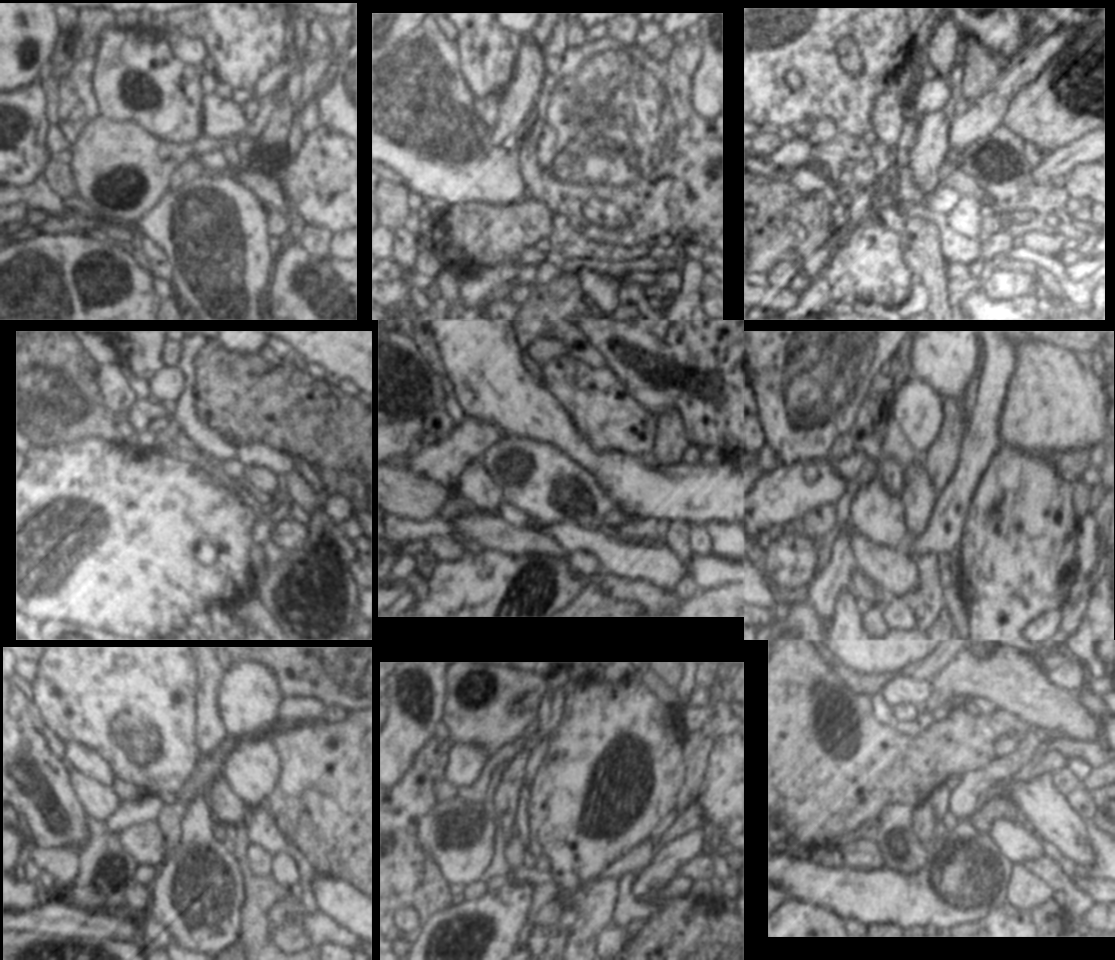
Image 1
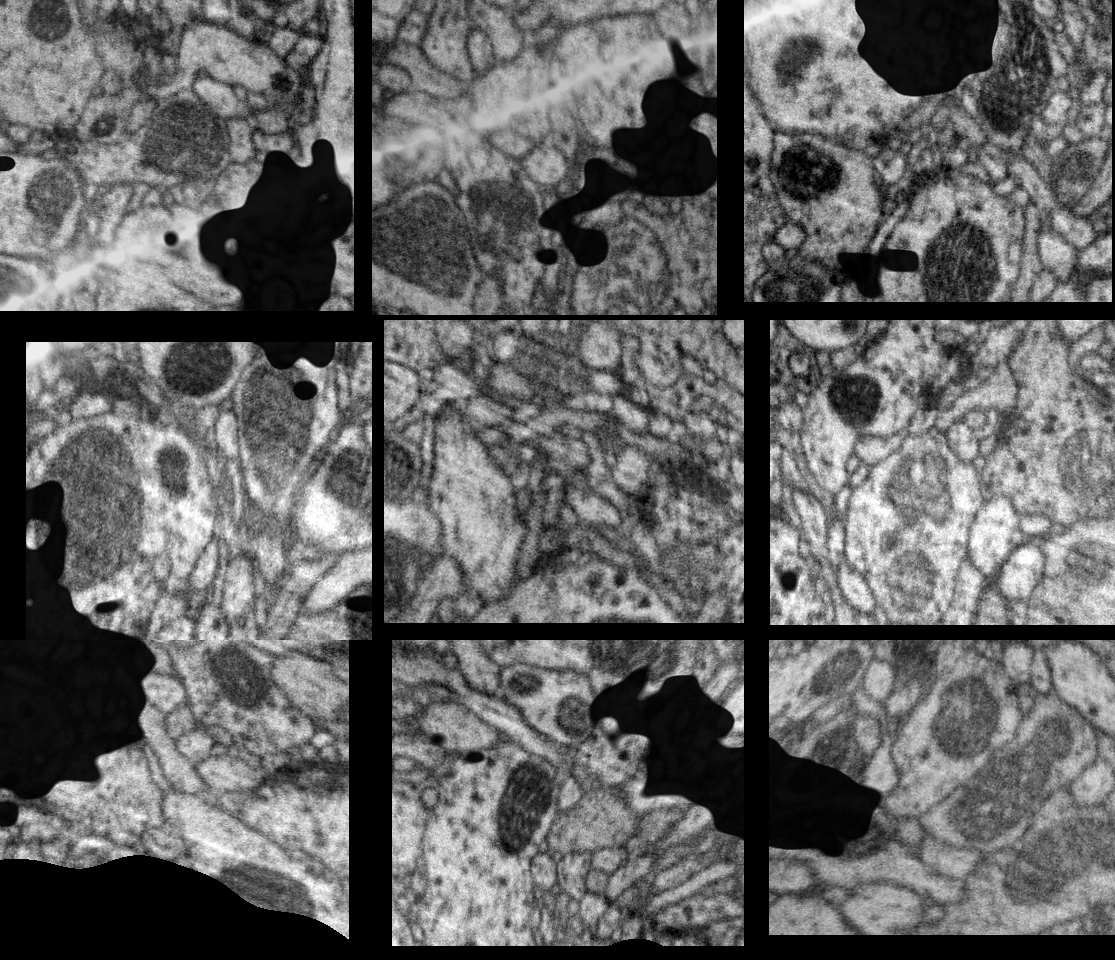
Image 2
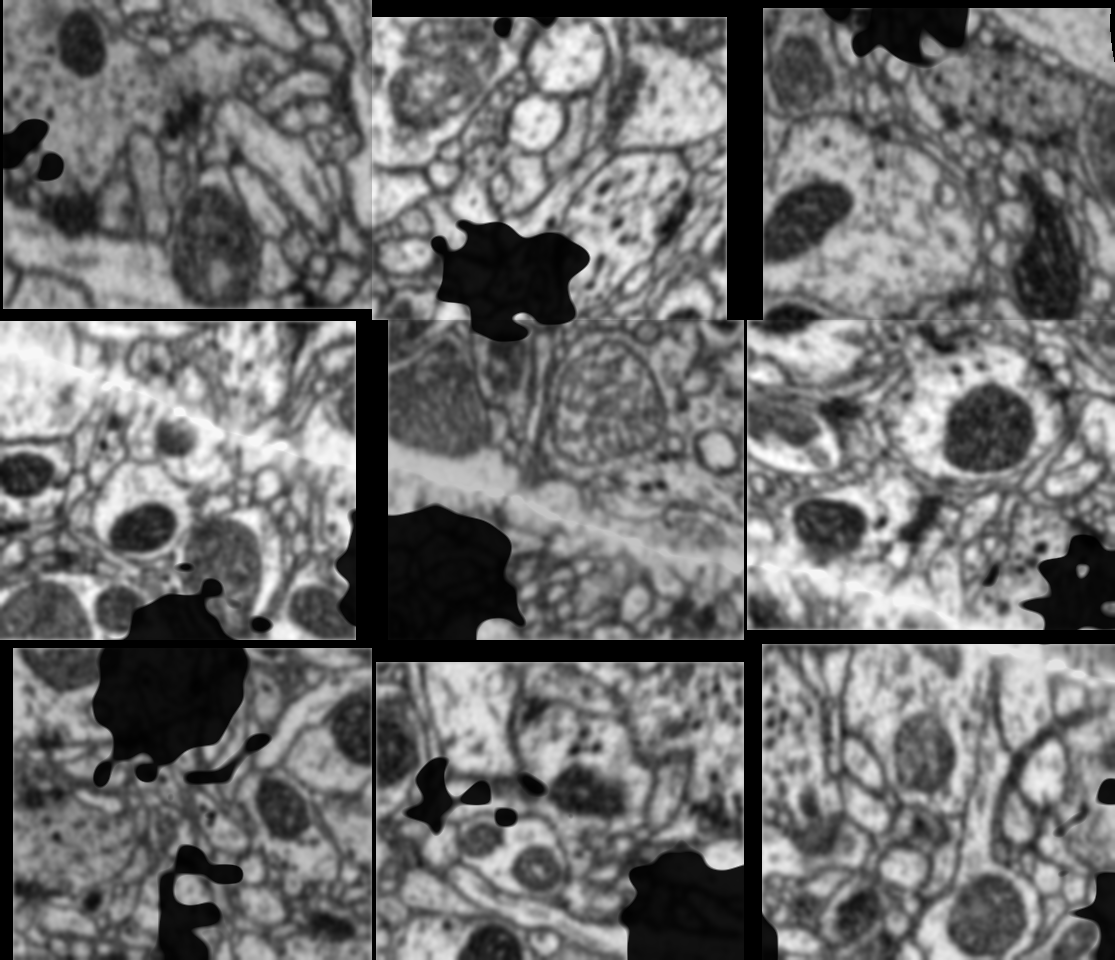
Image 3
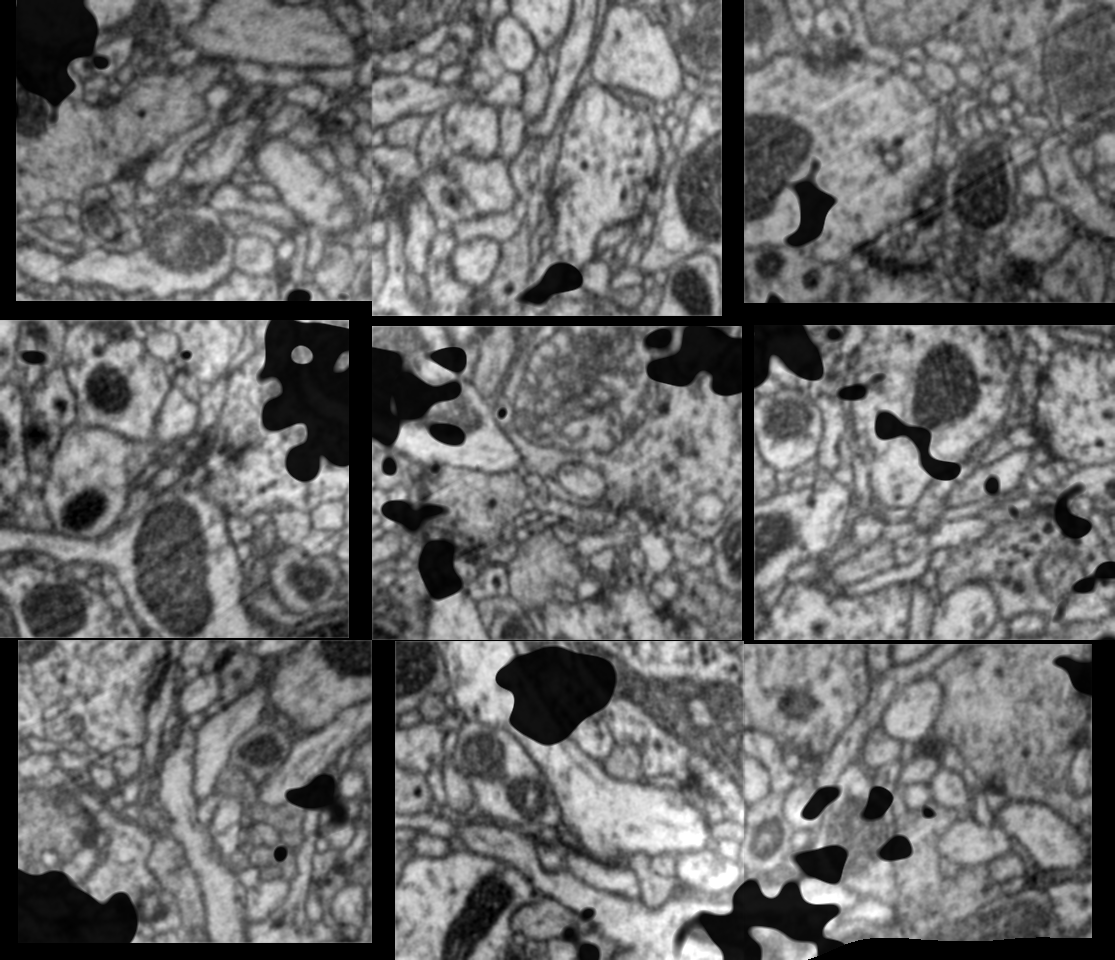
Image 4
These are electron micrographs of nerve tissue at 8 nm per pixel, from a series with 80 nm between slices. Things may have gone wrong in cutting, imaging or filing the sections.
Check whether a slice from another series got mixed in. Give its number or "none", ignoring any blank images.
none

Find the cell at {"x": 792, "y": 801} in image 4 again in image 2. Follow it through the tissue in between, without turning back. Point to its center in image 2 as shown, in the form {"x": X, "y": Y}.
{"x": 879, "y": 678}

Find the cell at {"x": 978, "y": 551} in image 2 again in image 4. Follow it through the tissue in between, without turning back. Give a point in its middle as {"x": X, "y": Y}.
{"x": 965, "y": 616}

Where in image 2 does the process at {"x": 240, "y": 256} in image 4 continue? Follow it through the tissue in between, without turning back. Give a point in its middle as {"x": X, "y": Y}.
{"x": 243, "y": 150}

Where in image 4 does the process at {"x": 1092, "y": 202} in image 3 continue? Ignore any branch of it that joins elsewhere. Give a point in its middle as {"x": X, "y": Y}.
{"x": 1066, "y": 183}

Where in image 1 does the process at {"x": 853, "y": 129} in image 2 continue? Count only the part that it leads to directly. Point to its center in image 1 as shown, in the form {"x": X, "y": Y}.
{"x": 90, "y": 539}

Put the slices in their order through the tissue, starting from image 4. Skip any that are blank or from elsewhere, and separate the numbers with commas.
4, 1, 3, 2

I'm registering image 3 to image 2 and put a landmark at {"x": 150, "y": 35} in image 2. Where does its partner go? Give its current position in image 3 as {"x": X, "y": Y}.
{"x": 180, "y": 86}

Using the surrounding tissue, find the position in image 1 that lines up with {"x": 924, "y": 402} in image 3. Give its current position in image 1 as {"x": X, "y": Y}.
{"x": 568, "y": 767}

